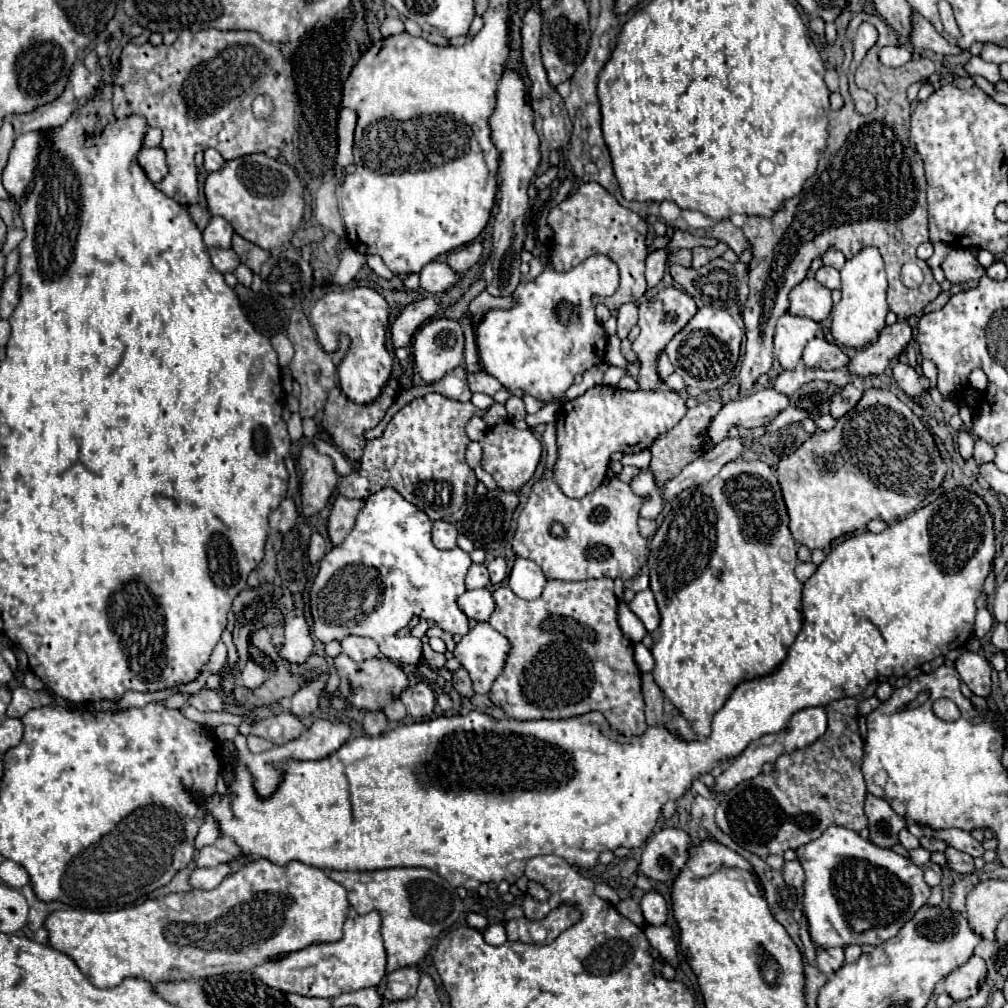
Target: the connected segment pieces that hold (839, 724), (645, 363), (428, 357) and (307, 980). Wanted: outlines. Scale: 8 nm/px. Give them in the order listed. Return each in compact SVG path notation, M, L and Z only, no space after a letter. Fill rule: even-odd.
M846 696L840 700L830 702L824 710L828 714L828 730L820 736L814 744L794 750L790 754L782 754L774 762L774 770L770 774L758 774L752 780L740 782L732 792L728 792L718 810L716 810L716 824L726 832L740 848L766 858L770 854L784 854L786 850L796 850L810 840L822 836L826 828L844 826L848 830L862 830L866 828L868 820L864 816L864 798L866 798L866 784L860 772L862 762L862 736L858 732L858 698Z
M668 286L660 292L656 292L650 298L644 298L638 304L638 326L640 326L640 336L634 340L634 352L640 360L640 380L638 386L642 390L654 390L656 384L660 382L656 368L654 368L654 358L660 350L664 350L664 346L672 340L672 336L676 332L680 332L686 322L696 314L698 306L692 300L692 296L688 296L684 290L678 290L676 286Z
M448 318L430 320L414 336L414 364L422 380L428 384L438 382L446 372L460 366L462 358L464 358L464 334L458 320L448 320Z
M370 912L344 922L344 938L332 944L314 944L300 952L292 952L276 962L254 968L264 984L282 992L296 992L302 996L334 998L344 992L378 986L386 974L386 950L380 936L380 914Z

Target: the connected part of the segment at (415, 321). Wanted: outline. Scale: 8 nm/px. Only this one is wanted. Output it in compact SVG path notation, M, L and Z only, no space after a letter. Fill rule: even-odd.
M424 298L420 302L412 302L408 304L398 318L394 320L392 328L390 328L390 340L394 344L394 348L402 348L402 346L410 346L412 336L416 334L416 330L428 322L430 318L436 316L436 302L434 298Z

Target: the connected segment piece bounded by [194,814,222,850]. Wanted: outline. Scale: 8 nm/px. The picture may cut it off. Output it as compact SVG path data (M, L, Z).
M208 814L206 816L206 820L204 820L204 824L200 826L200 832L198 832L198 836L196 836L196 848L200 850L202 846L208 846L208 844L214 844L218 838L220 838L222 834L220 834L220 828L218 828L218 822L216 822L216 818L212 816L212 814Z

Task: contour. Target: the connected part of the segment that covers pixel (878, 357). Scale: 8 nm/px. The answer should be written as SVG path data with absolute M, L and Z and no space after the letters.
M908 320L886 326L880 332L876 342L858 350L856 358L848 364L850 372L854 372L858 376L868 376L868 374L880 376L880 374L884 374L890 360L900 356L906 350L912 336L914 334L912 334L912 326L908 324Z

